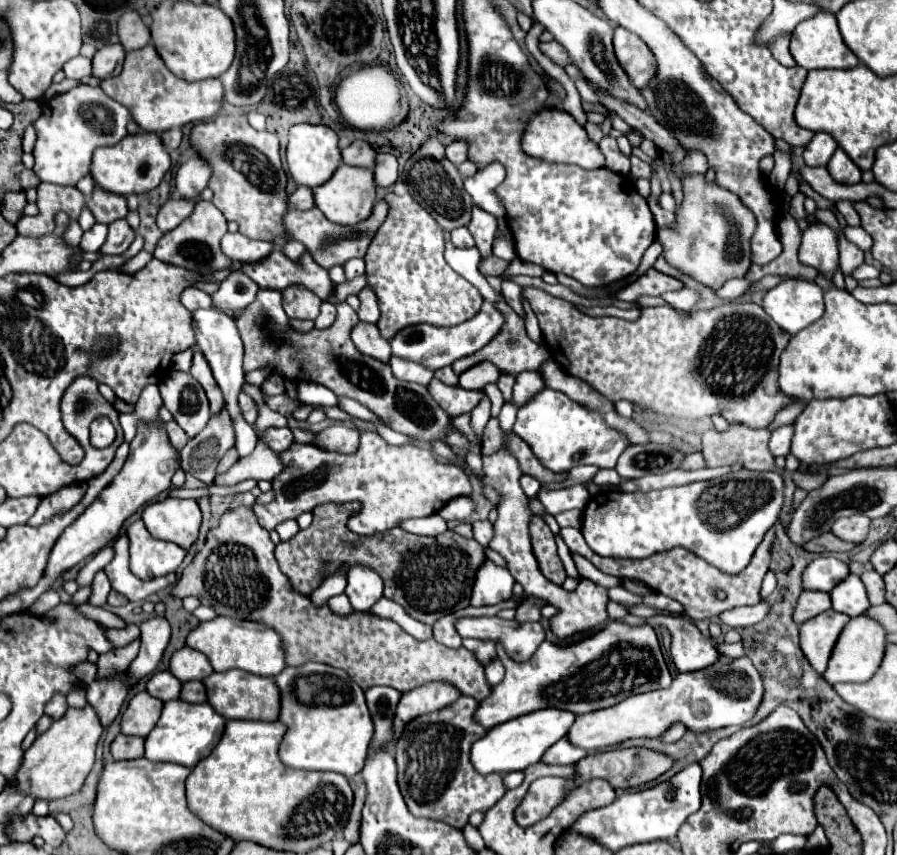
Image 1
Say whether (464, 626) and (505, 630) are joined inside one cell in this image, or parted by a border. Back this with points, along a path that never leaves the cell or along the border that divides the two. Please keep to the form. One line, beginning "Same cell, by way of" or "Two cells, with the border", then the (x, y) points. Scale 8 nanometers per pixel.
Same cell, by way of (484, 624)

